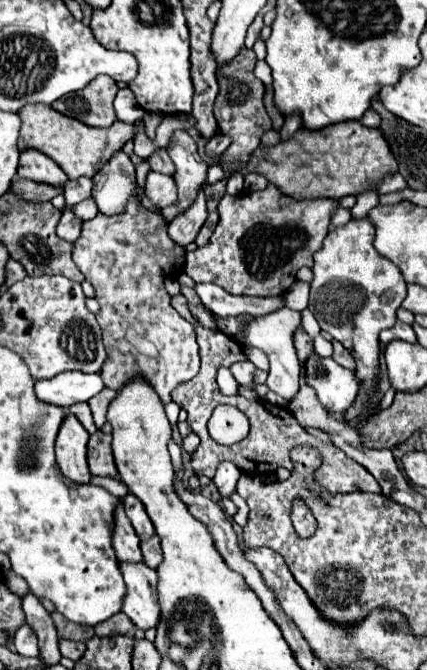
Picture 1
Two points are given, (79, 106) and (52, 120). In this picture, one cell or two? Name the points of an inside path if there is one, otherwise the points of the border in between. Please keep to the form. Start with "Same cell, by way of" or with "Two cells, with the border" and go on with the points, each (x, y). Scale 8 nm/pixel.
Two cells, with the border (52, 106), (58, 113), (77, 119), (90, 127), (110, 127), (117, 120)

